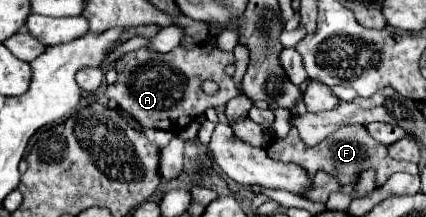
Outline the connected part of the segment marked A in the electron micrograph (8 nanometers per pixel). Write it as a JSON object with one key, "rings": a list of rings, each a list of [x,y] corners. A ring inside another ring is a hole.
{"rings":[[[206,43],[196,45],[190,51],[178,45],[168,53],[142,47],[138,51],[126,53],[122,59],[116,61],[114,69],[118,73],[118,79],[114,85],[108,85],[104,93],[108,99],[116,101],[120,109],[130,113],[140,125],[178,131],[178,127],[184,129],[208,107],[222,107],[230,101],[228,75],[224,73],[224,67],[230,63],[236,63],[232,51],[222,51],[218,47],[208,51]],[[206,79],[212,79],[220,85],[220,91],[216,95],[206,95],[200,89],[202,81]]]}

